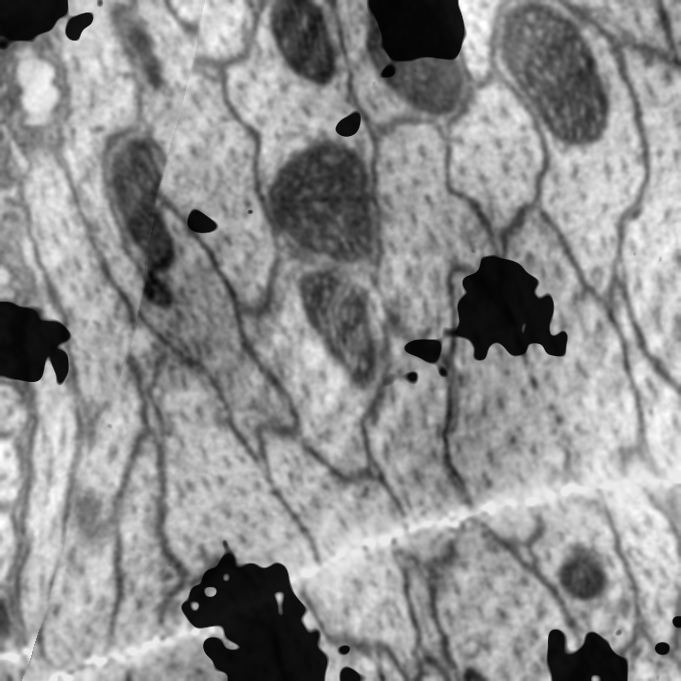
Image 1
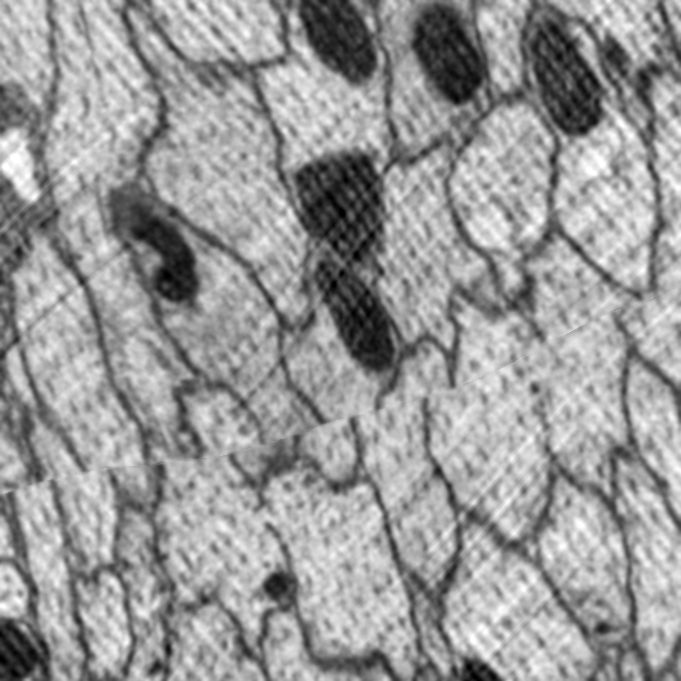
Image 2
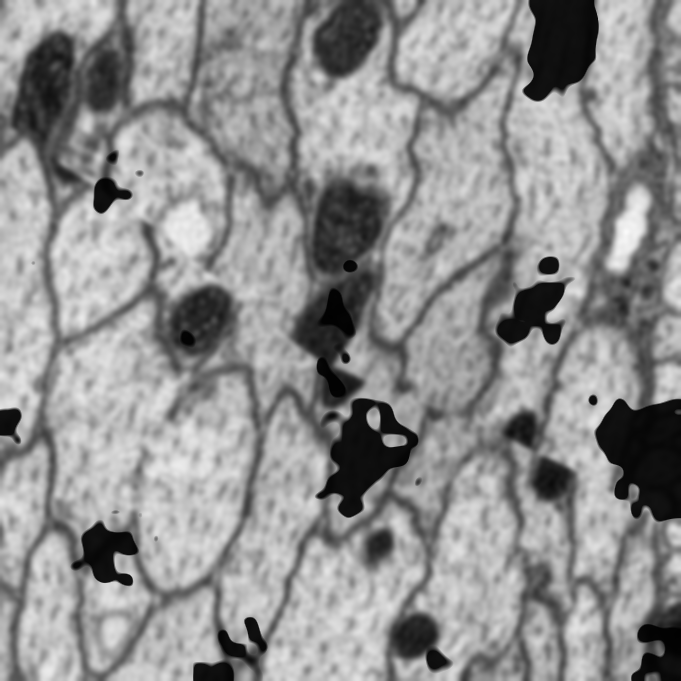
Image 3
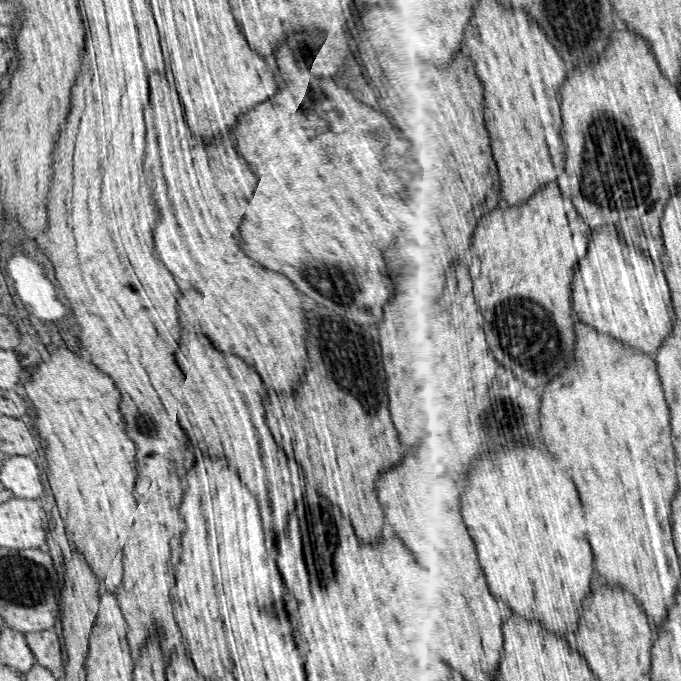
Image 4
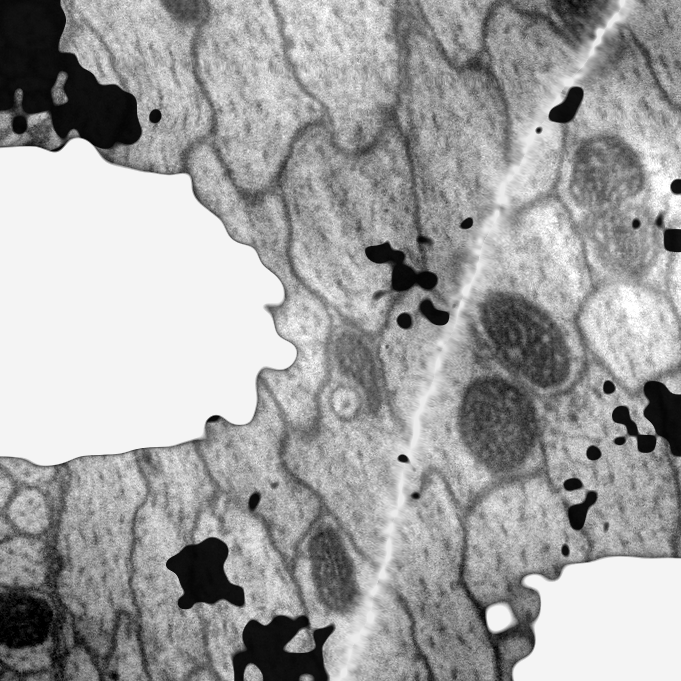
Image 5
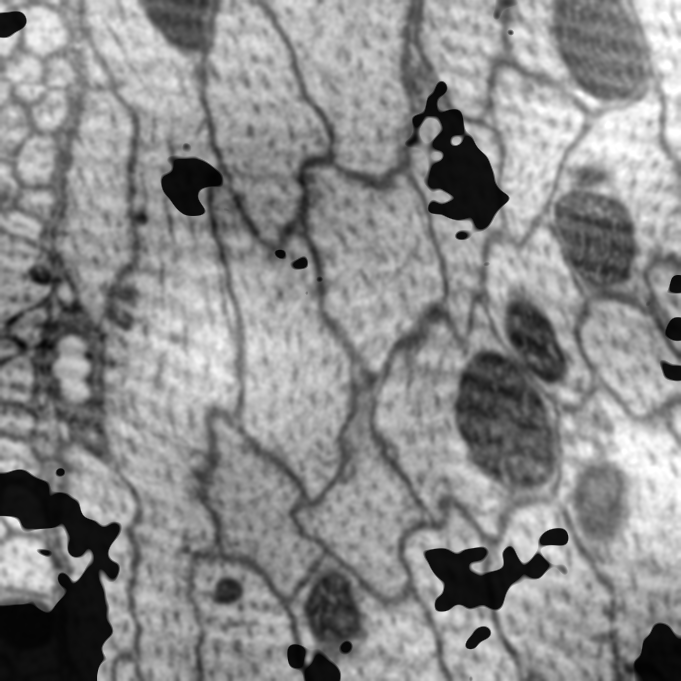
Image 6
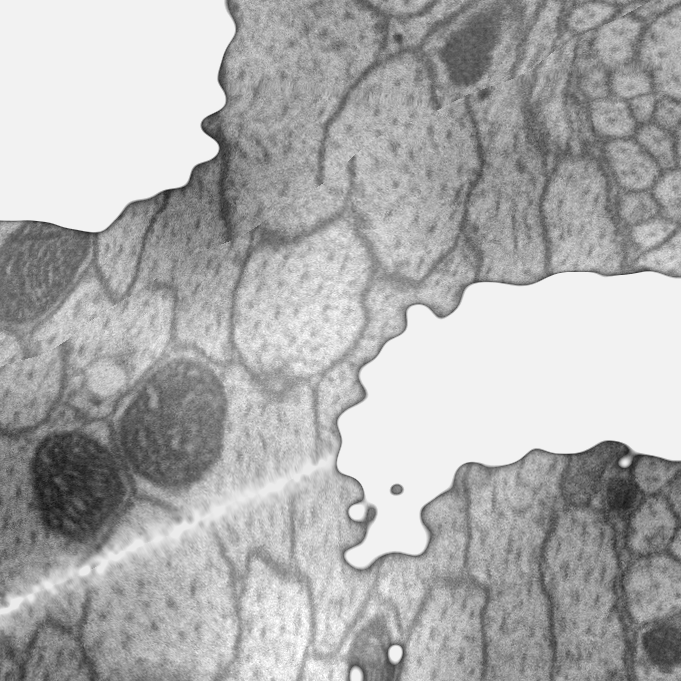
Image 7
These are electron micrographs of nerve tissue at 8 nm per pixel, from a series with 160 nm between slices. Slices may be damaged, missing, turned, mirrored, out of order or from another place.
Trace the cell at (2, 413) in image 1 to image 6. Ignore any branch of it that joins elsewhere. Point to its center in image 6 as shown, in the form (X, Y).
(14, 459)

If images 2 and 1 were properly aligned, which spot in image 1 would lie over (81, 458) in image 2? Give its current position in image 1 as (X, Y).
(91, 418)

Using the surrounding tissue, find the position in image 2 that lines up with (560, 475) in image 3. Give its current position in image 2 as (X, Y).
(161, 452)

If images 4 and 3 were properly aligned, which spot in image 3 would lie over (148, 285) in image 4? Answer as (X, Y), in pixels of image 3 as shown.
(502, 284)

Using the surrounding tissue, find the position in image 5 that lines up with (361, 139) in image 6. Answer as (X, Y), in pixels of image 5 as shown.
(363, 142)

